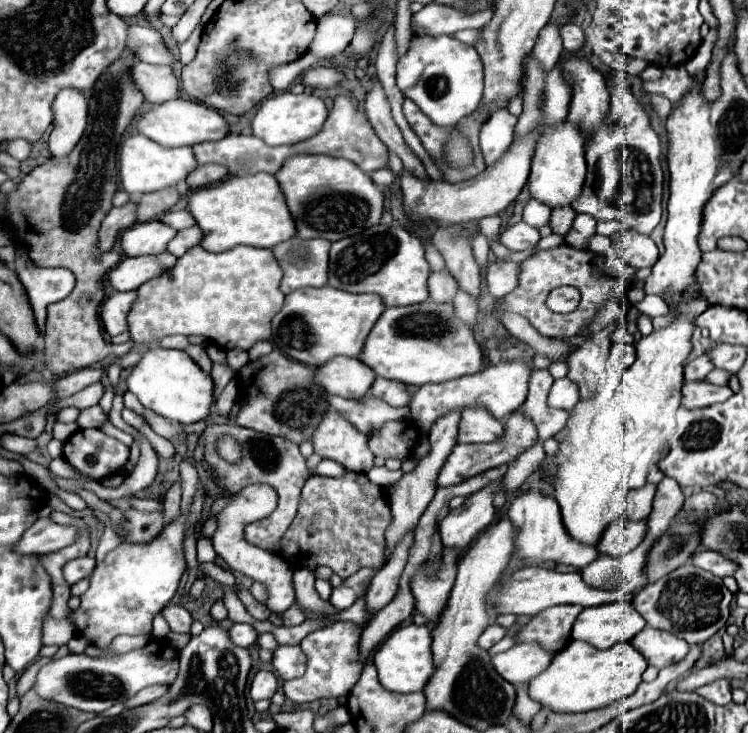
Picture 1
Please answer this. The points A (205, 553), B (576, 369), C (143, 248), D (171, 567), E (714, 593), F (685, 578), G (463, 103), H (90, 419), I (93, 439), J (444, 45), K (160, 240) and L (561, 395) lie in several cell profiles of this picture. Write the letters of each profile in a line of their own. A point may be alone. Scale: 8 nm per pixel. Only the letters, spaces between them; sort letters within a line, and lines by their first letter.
A
B
C K
D
E F
G J
H
I
L

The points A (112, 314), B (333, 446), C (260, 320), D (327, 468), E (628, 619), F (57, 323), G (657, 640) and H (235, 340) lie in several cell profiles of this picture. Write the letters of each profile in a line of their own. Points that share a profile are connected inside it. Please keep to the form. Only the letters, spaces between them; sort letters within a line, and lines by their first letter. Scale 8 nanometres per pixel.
A
B
C H
D
E
F
G

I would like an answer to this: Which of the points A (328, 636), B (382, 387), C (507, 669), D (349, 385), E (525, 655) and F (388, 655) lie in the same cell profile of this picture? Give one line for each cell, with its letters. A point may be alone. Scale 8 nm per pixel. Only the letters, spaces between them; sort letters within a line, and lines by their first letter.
A
B
C E
D
F

